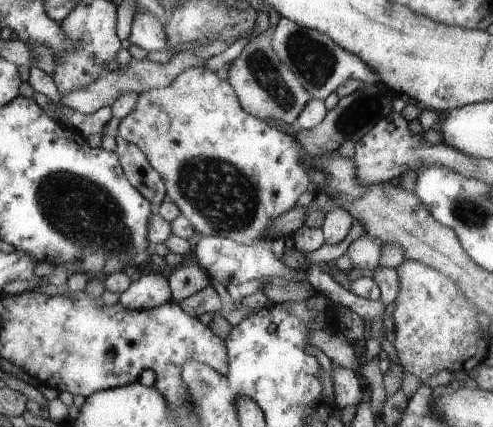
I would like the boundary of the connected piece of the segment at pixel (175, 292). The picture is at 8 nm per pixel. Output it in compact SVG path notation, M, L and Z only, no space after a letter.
M186 263L174 269L174 273L168 277L168 283L172 301L180 303L210 285L211 278L198 263Z

